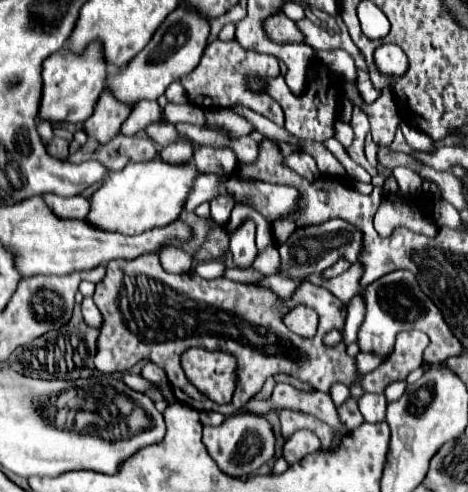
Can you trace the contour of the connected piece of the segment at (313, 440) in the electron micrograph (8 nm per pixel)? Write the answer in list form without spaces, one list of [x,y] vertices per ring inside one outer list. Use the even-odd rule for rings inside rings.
[[[301,429],[297,431],[283,447],[283,457],[289,461],[289,463],[295,463],[299,459],[303,459],[305,455],[309,453],[315,453],[313,447],[319,451],[321,443],[317,439],[317,435],[313,431],[307,431],[307,429]]]

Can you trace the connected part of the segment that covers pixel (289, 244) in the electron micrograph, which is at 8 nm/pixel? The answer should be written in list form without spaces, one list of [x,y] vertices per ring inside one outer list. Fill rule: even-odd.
[[[331,219],[331,221],[313,225],[307,229],[299,229],[279,247],[279,255],[281,255],[279,273],[267,275],[261,281],[257,281],[255,285],[271,291],[279,301],[289,301],[295,295],[295,291],[307,281],[309,275],[321,273],[323,269],[331,267],[341,257],[355,263],[361,245],[363,245],[363,237],[361,237],[359,229],[355,229],[353,225],[347,225],[347,221],[343,221],[343,219]]]

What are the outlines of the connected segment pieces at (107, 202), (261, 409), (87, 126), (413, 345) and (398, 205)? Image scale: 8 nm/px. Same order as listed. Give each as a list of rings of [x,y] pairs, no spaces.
[[[147,161],[131,163],[123,171],[109,173],[103,185],[89,197],[89,213],[85,221],[107,233],[121,235],[139,235],[147,229],[165,227],[173,223],[183,211],[187,191],[197,175],[193,163],[187,165],[169,165],[165,161]]]
[[[277,383],[271,397],[250,400],[242,410],[265,414],[269,411],[281,411],[281,409],[293,409],[293,411],[315,415],[321,421],[329,423],[333,429],[343,427],[337,417],[337,409],[335,409],[329,393],[323,393],[317,389],[301,391],[301,389],[287,385],[287,383]]]
[[[105,91],[99,97],[93,115],[83,123],[83,131],[97,143],[105,145],[119,135],[127,113],[131,113],[131,109],[127,109],[127,105],[123,105],[121,101],[115,101],[115,97]]]
[[[403,331],[397,335],[395,351],[387,357],[375,371],[361,379],[365,393],[383,393],[387,385],[395,381],[405,381],[407,375],[421,367],[421,353],[429,345],[429,337],[423,331]]]
[[[399,197],[397,201],[381,199],[379,211],[375,213],[375,229],[381,237],[390,237],[395,227],[407,227],[427,237],[437,235],[439,229],[435,219],[423,215],[409,197]]]

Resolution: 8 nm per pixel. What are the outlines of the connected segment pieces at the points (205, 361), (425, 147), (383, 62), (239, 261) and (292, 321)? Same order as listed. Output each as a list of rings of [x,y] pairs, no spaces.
[[[189,349],[183,355],[189,381],[215,403],[229,403],[235,389],[235,359],[221,351]]]
[[[401,123],[401,131],[407,139],[407,143],[415,149],[415,151],[433,151],[433,141],[429,135],[425,135],[421,129],[415,129],[407,123]]]
[[[381,45],[375,51],[375,61],[381,73],[403,75],[407,69],[407,57],[397,45]]]
[[[245,221],[237,231],[233,231],[229,241],[229,251],[233,255],[233,263],[239,269],[249,269],[257,257],[255,247],[255,223]]]
[[[299,305],[285,315],[285,325],[301,337],[313,337],[317,329],[317,313],[309,307]]]

